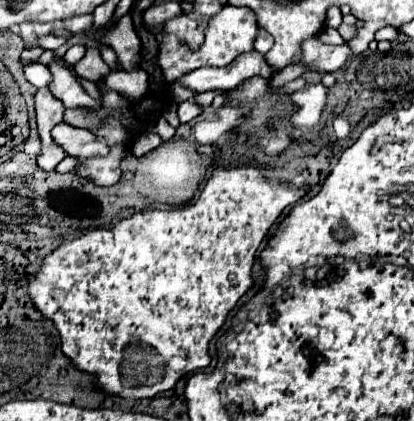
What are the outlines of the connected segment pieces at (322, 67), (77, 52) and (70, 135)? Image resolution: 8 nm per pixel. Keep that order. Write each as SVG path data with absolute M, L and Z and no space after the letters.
M316 37L302 43L302 57L296 59L310 65L316 71L338 71L354 55L348 43L342 45L324 45Z
M72 45L72 47L66 51L64 59L74 65L74 63L78 63L78 61L84 57L84 53L86 53L86 45Z
M58 123L52 129L52 137L58 145L64 147L68 155L80 157L80 159L88 159L94 155L106 155L106 151L110 151L110 147L102 143L102 139L94 139L92 131L72 127L68 123Z

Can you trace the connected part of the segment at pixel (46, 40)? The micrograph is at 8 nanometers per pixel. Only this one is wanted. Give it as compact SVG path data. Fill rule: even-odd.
M46 35L46 37L42 37L40 41L38 41L38 47L42 47L42 49L52 49L52 51L56 51L60 45L64 45L68 39L66 37L54 37L54 35Z

